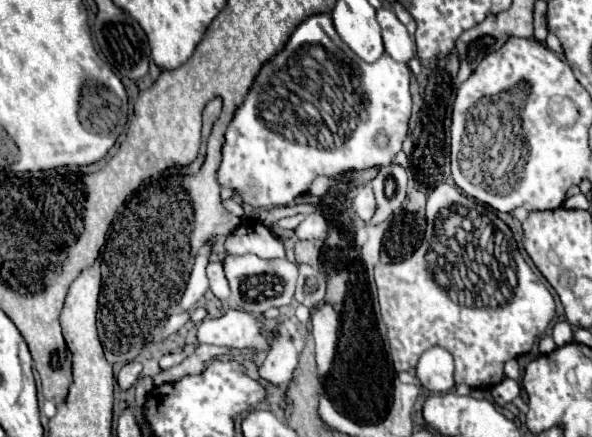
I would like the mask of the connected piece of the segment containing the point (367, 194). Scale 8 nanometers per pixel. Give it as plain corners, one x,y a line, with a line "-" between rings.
365,186
357,198
353,200
353,208
355,208
355,214
361,218
361,220
369,220
375,212
375,196
373,196
373,190
371,186

